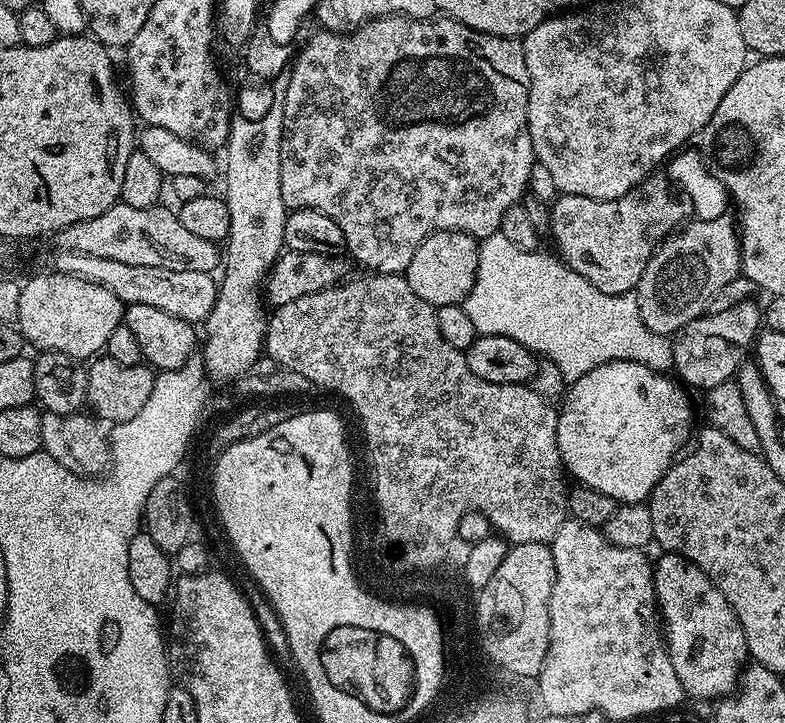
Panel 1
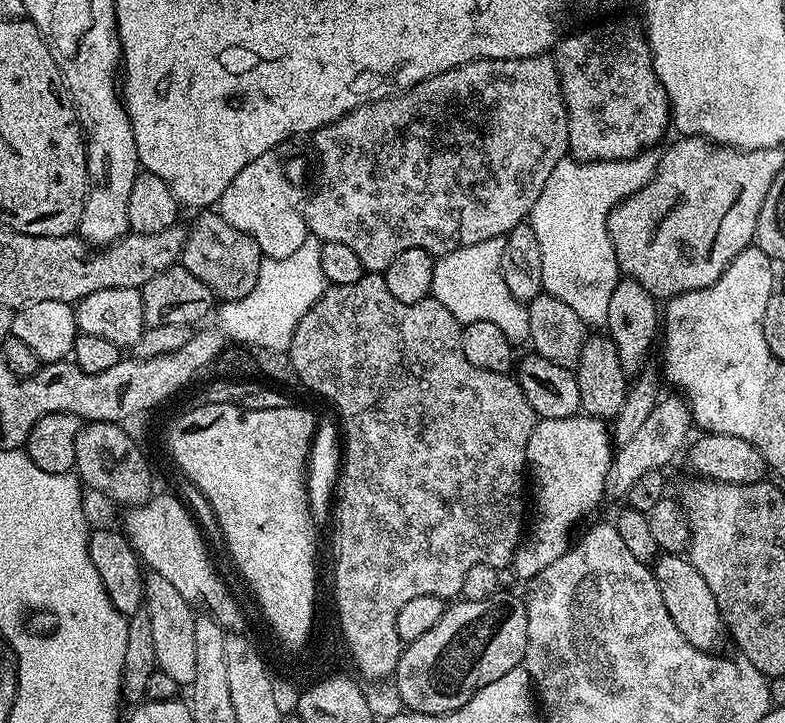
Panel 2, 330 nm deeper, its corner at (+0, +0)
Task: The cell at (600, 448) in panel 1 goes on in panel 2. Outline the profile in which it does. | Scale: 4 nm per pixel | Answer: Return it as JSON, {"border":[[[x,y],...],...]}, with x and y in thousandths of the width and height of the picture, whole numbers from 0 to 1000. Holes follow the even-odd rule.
{"border":[[[735,573],[721,578],[688,581],[680,589],[673,613],[673,647],[676,674],[678,669],[683,674],[683,708],[688,715],[684,716],[678,737],[675,730],[670,746],[657,757],[657,765],[652,768],[650,791],[654,791],[664,805],[671,805],[690,794],[690,788],[701,783],[701,777],[711,777],[711,772],[724,763],[726,748],[730,746],[729,729],[748,708],[757,707],[763,700],[764,690],[771,690],[771,675],[775,654],[780,651],[781,632],[782,615],[776,588],[762,577]]]}

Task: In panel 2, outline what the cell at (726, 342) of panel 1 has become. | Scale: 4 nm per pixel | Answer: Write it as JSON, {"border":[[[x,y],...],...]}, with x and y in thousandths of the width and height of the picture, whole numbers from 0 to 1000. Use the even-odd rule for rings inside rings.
{"border":[[[845,549],[823,578],[822,588],[811,596],[811,602],[797,617],[786,621],[781,632],[780,651],[775,654],[771,682],[776,690],[799,687],[803,674],[829,650],[845,649],[868,622],[884,582],[880,563],[870,549]]]}

